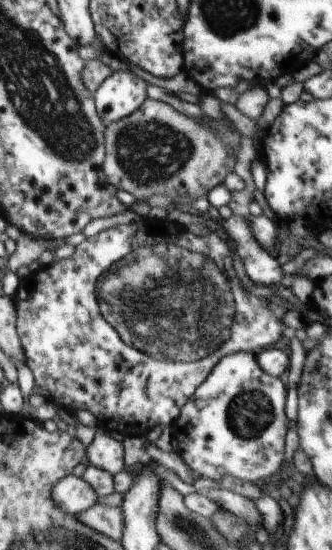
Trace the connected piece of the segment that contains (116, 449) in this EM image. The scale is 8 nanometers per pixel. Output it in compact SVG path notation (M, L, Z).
M103 427L97 429L93 443L86 448L86 452L91 466L103 469L112 476L125 469L123 444L111 437Z

